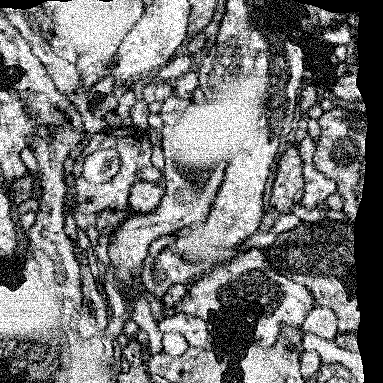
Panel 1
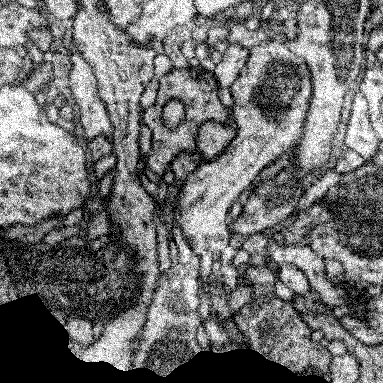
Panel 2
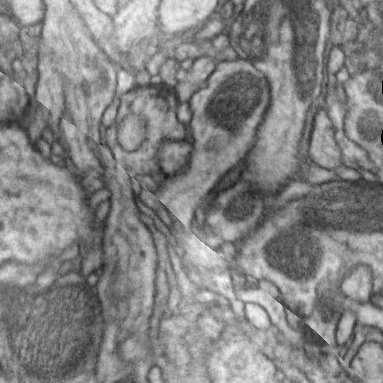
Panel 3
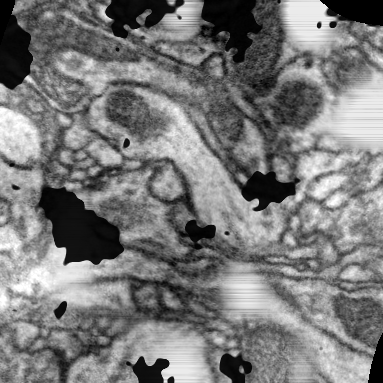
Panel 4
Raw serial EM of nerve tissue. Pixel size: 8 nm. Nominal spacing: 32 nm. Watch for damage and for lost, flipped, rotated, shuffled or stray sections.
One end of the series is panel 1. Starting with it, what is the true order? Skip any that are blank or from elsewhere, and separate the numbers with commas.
1, 3, 2, 4

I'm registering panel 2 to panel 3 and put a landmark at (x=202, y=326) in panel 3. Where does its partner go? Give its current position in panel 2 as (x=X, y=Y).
(x=239, y=288)

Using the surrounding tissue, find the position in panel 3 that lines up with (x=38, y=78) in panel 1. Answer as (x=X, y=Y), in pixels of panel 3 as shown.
(x=78, y=28)

